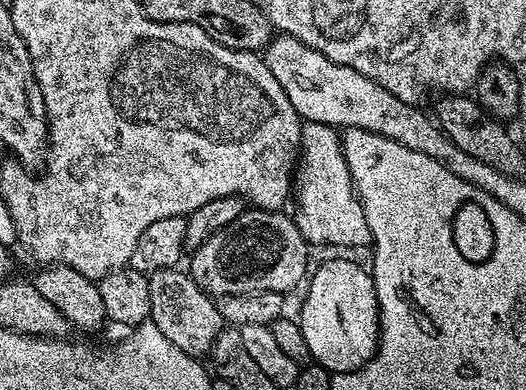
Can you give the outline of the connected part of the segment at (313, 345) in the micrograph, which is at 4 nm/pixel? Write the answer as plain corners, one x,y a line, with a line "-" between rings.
332,257
315,269
316,266
311,270
310,280
307,282
308,290
305,291
304,302
300,305
300,337
312,356
309,358
331,374
361,369
375,355
380,339
380,308
372,274
365,266
363,269
358,262
351,261
348,257

